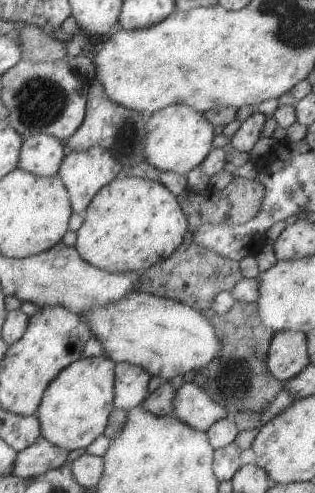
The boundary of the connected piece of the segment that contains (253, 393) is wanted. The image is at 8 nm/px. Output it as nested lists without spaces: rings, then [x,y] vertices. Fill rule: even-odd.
[[[235,302],[228,312],[214,314],[208,322],[216,333],[221,351],[207,365],[198,370],[189,370],[182,375],[184,383],[193,382],[197,373],[202,373],[204,380],[200,386],[210,396],[211,401],[223,406],[229,417],[237,412],[250,411],[263,414],[266,407],[275,399],[275,395],[283,389],[283,384],[277,381],[266,366],[268,345],[273,337],[273,331],[263,327],[257,315],[255,302]],[[227,325],[234,325],[233,333],[223,333]]]

